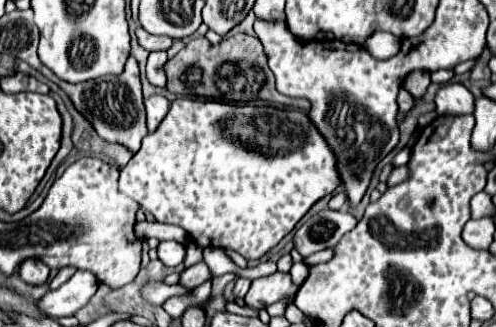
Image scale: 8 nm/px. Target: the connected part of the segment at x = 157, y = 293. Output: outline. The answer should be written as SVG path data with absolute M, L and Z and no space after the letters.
M164 282L146 284L142 288L142 298L154 306L160 306L162 302L166 302L170 296L180 296L180 294L188 294L192 290L186 290L182 286L167 285Z

